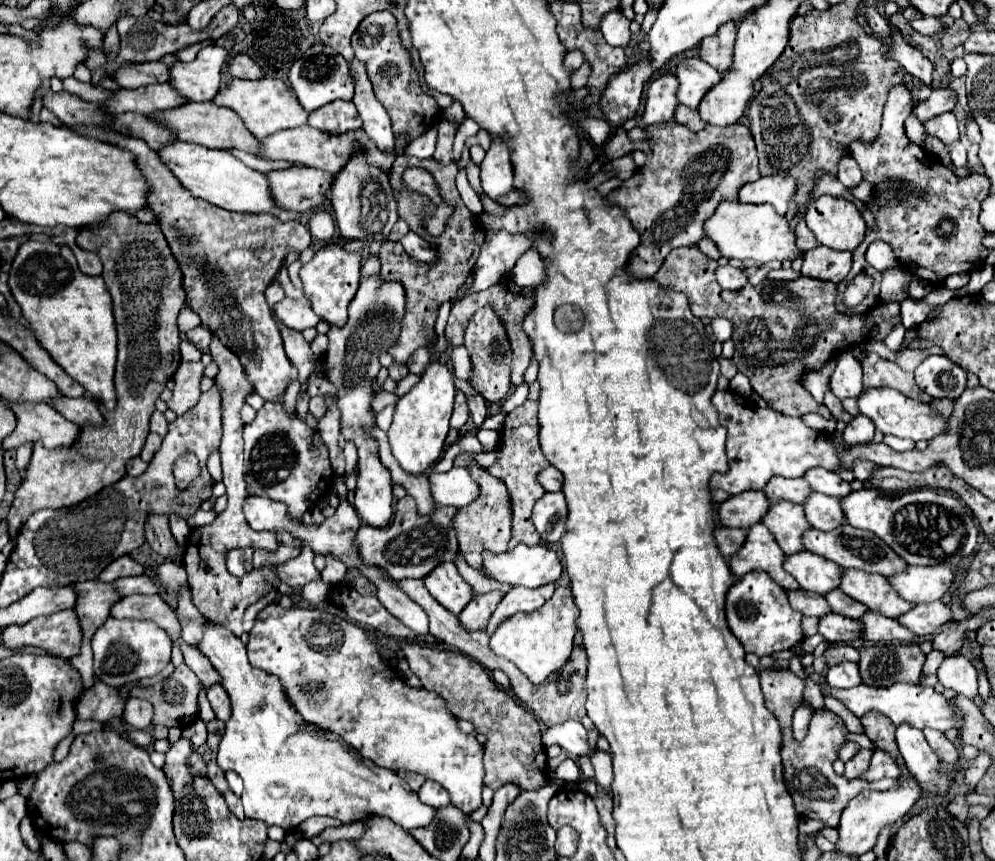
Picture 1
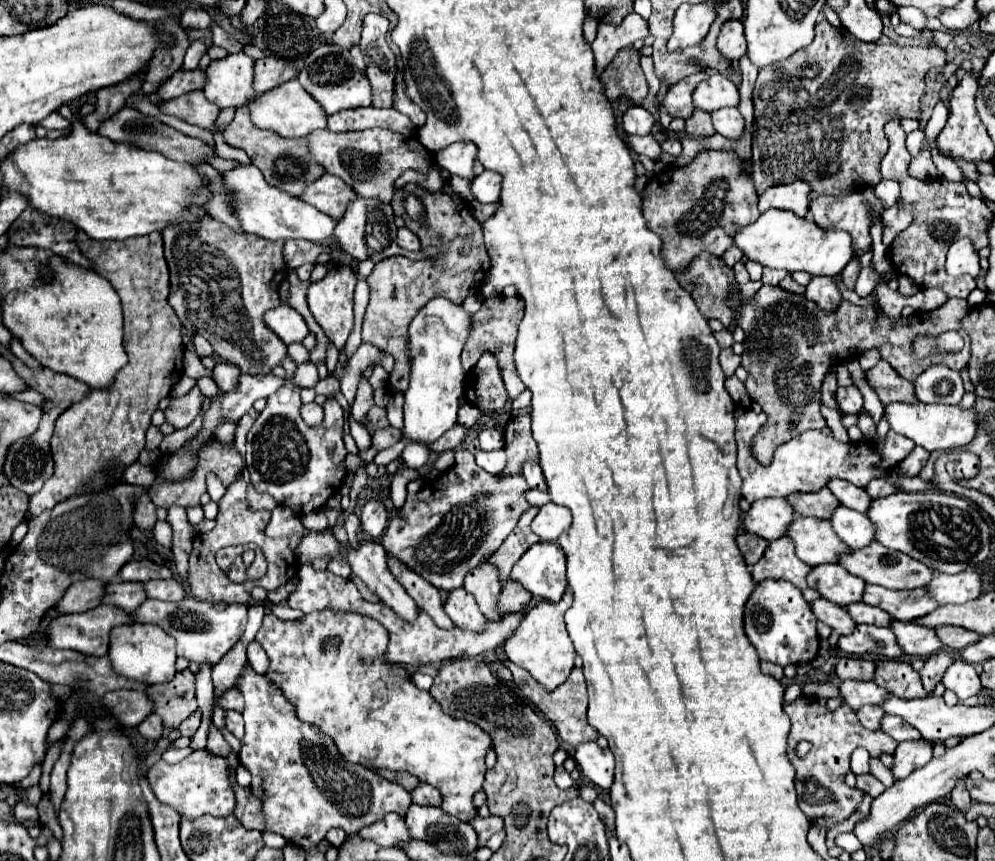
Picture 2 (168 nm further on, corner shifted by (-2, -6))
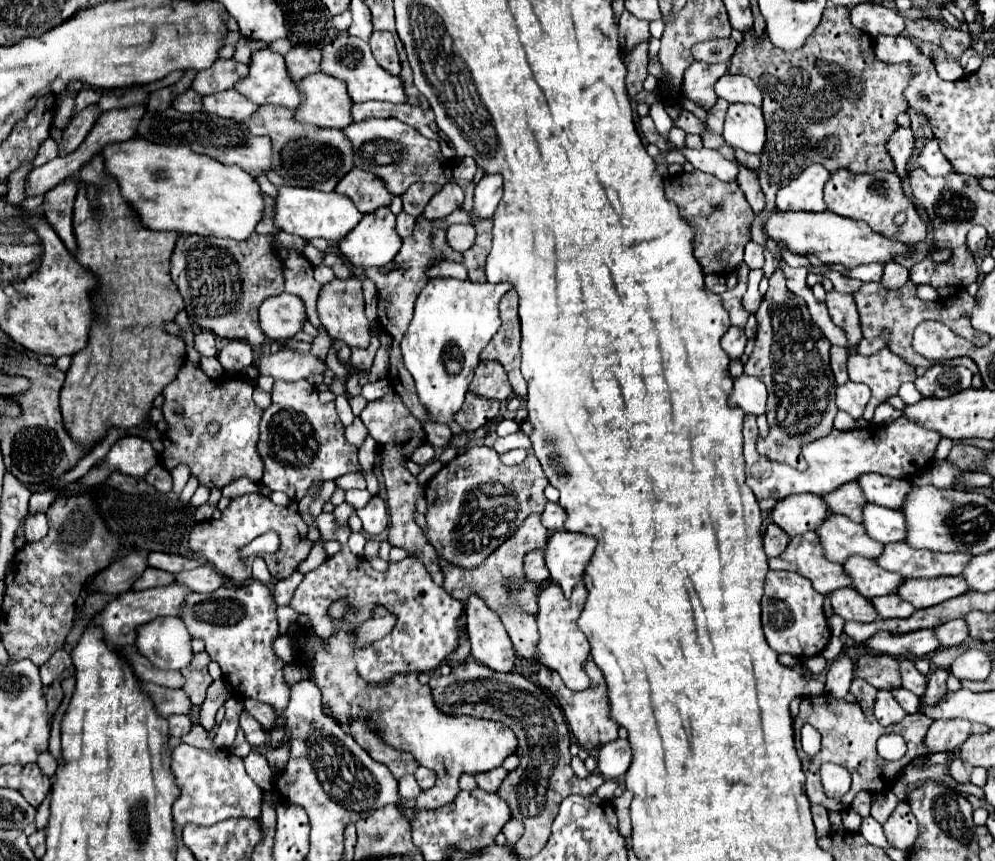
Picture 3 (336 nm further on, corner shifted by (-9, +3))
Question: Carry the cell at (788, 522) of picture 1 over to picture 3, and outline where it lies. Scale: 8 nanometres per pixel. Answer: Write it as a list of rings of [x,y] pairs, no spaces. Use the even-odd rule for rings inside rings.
[[[831,515],[817,529],[825,557],[833,563],[845,563],[851,555],[863,555],[875,559],[883,553],[883,543],[871,539],[861,523],[849,521],[845,515]]]

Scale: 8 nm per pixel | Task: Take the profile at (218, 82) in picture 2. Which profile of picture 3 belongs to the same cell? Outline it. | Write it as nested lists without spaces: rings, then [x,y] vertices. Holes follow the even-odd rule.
[[[263,49],[253,53],[251,59],[249,75],[235,85],[239,93],[245,93],[257,105],[283,105],[291,109],[301,105],[301,93],[289,77],[283,55]]]

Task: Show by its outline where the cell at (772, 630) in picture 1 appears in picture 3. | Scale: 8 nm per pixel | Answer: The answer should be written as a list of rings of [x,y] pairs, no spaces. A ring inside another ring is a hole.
[[[769,571],[765,579],[763,595],[763,631],[767,643],[777,653],[789,653],[793,657],[819,655],[829,643],[829,625],[823,615],[823,595],[817,593],[805,577],[797,573]]]

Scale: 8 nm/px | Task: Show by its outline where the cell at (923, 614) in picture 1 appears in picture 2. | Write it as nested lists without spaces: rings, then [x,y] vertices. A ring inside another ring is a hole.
[[[938,626],[934,628],[936,630],[936,636],[940,638],[940,642],[952,650],[962,650],[966,648],[968,644],[972,642],[978,642],[978,634],[966,630],[966,628],[960,628],[960,626]]]

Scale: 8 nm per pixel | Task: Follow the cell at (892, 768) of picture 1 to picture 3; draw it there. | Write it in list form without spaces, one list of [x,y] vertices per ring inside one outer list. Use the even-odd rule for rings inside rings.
[[[937,719],[927,731],[925,745],[929,753],[957,751],[971,735],[971,721],[965,719]]]

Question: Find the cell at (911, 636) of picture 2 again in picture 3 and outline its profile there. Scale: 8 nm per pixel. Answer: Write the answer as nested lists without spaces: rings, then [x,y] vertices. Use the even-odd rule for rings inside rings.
[[[953,619],[937,627],[935,633],[937,633],[937,639],[941,641],[941,647],[955,647],[969,641],[969,629],[967,629],[965,619]]]

